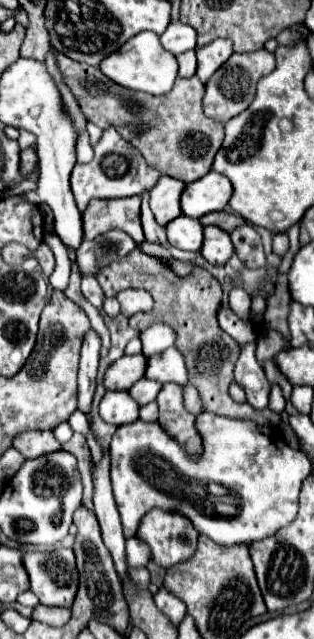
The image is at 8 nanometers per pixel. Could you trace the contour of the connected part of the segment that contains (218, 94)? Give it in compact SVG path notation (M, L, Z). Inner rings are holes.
M258 50L250 54L232 54L228 62L224 62L224 66L206 84L204 114L218 122L228 122L230 118L238 116L240 112L246 110L248 104L252 104L258 80L270 74L272 70L274 70L274 54L270 54L268 50Z

